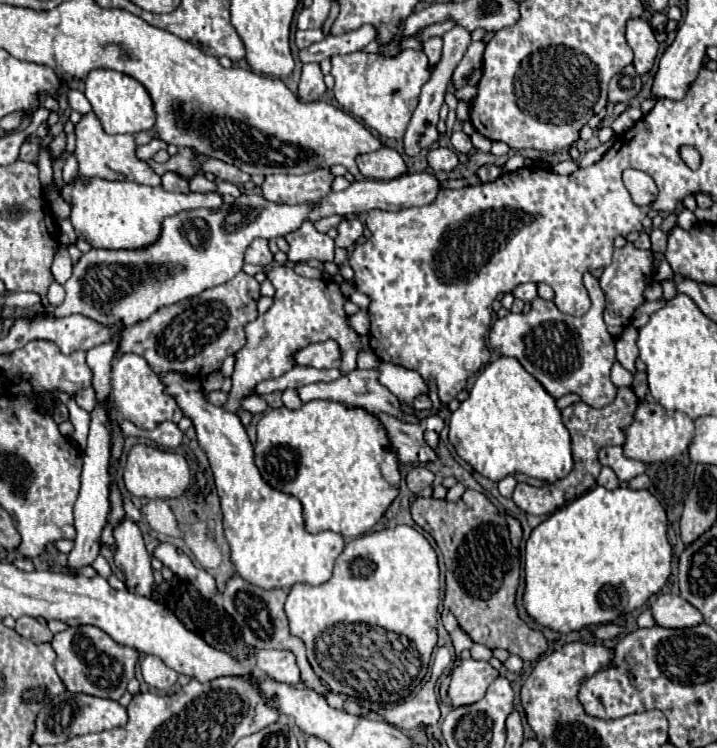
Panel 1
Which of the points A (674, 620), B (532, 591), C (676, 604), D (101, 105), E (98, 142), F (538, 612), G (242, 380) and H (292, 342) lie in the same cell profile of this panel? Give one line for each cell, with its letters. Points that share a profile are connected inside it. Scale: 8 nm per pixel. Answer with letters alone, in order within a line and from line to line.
A C
B F
D
E
G H

